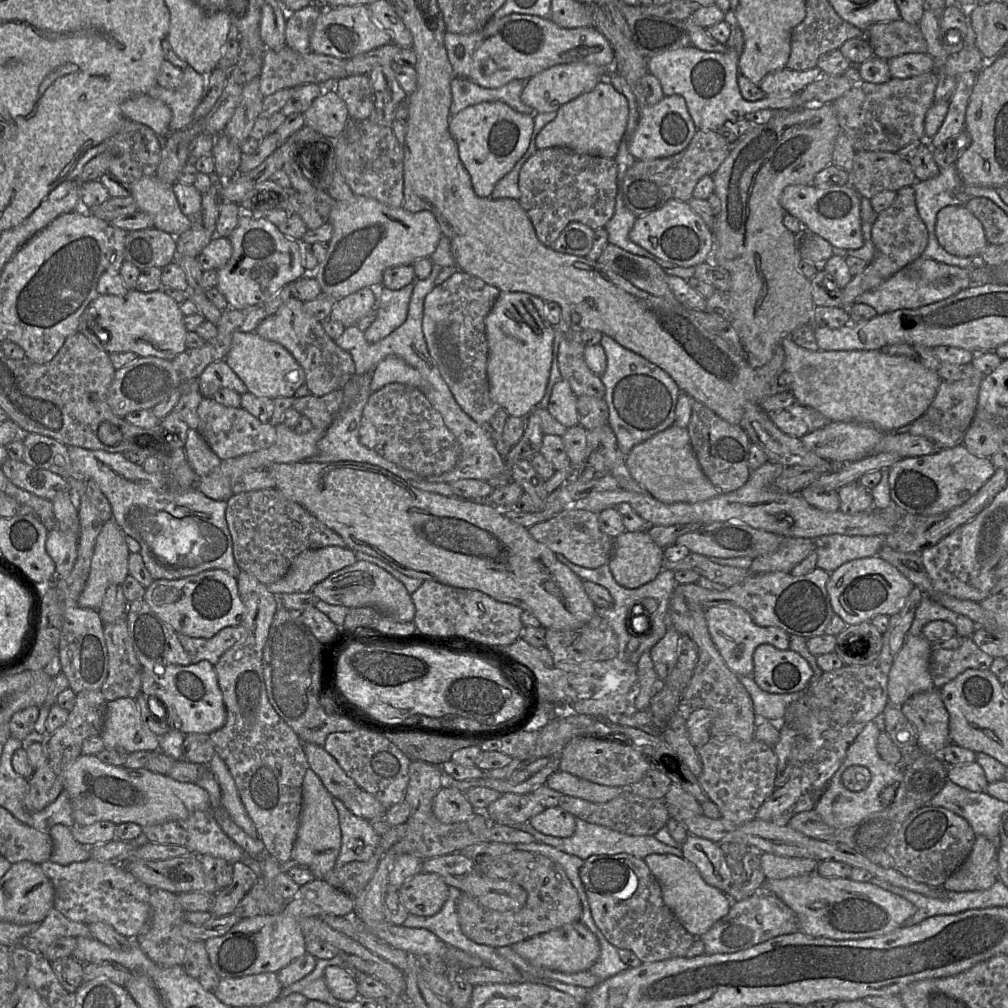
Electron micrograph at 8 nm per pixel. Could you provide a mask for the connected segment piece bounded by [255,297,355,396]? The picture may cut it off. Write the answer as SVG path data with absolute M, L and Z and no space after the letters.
M290 297L274 314L257 326L255 333L263 339L286 348L305 373L305 386L315 396L324 396L341 389L355 375L352 356L338 347L325 332L322 323L303 309L303 302Z

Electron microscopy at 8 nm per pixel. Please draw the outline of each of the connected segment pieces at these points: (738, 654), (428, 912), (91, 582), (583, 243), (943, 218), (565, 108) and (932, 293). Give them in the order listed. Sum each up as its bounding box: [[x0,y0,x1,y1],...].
[[705,606,790,676],[398,870,449,917],[78,520,130,610],[550,222,594,256],[935,205,988,258],[535,81,629,158],[857,255,971,315]]

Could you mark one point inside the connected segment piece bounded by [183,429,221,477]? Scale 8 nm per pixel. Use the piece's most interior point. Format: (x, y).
(200, 457)

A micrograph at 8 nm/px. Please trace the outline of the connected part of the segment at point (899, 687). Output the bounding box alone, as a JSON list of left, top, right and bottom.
[888,634,935,707]

